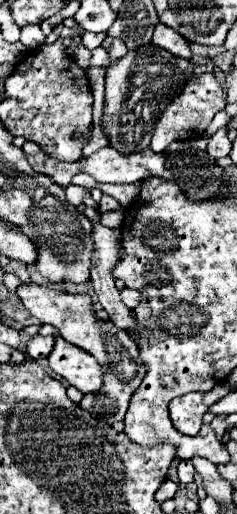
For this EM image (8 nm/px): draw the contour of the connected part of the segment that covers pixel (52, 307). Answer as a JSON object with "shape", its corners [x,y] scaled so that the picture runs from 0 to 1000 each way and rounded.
{"shape":[[[89,553],[72,560],[72,576],[97,588],[97,595],[131,607],[131,615],[148,615],[181,630],[215,630],[224,638],[241,638],[257,658],[350,677],[426,708],[443,724],[435,763],[350,770],[342,794],[376,798],[401,813],[443,817],[451,825],[519,817],[561,763],[595,751],[620,728],[620,716],[586,696],[586,677],[570,661],[536,646],[485,638],[485,630],[418,623],[401,615],[392,584],[376,572],[266,572],[266,568],[241,568],[224,560],[165,556],[165,553]]]}

